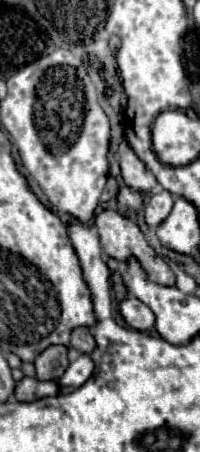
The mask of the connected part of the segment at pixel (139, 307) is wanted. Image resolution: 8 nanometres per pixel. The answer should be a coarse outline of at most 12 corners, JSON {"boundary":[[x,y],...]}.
{"boundary":[[135,297],[123,299],[119,313],[137,331],[151,331],[153,311]]}

